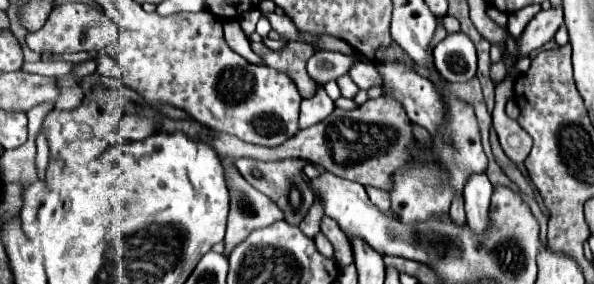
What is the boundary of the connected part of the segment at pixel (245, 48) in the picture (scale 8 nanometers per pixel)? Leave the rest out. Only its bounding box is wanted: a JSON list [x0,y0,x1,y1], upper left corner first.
[224,19,262,63]

